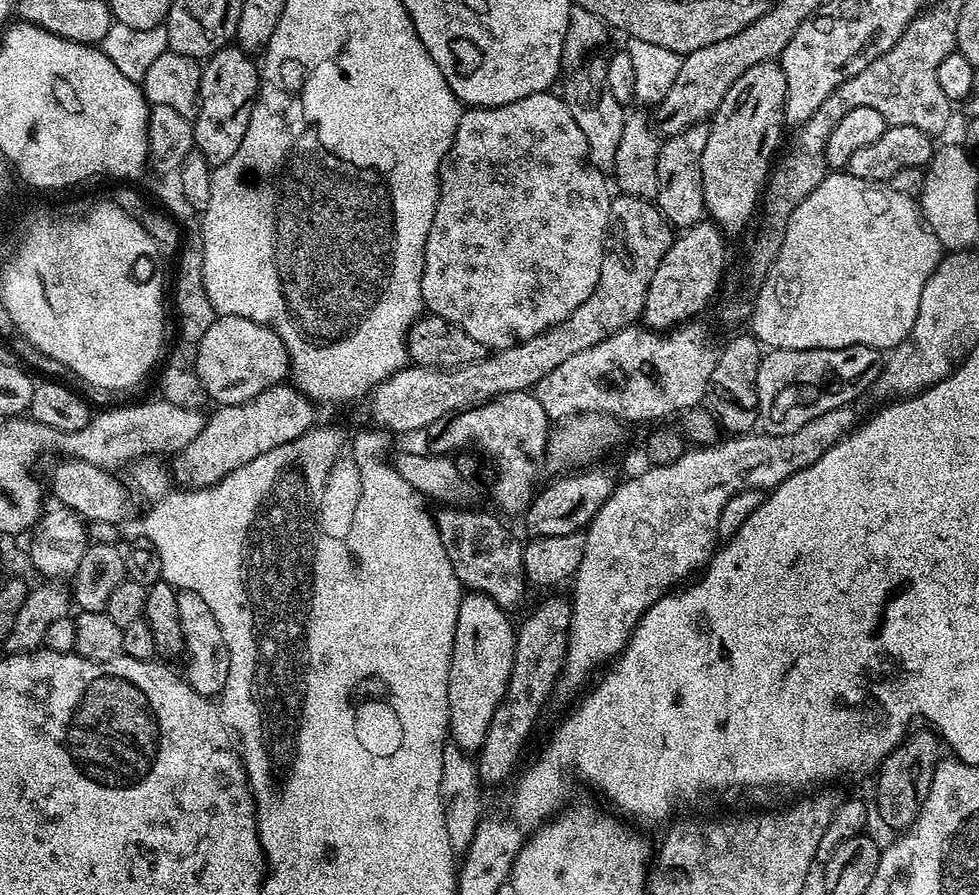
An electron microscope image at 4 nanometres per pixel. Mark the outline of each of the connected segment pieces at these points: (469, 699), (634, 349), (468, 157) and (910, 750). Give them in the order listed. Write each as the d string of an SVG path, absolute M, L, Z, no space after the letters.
M465 591L460 597L448 675L448 735L451 743L465 750L478 750L486 742L490 718L494 718L494 710L498 710L510 682L516 628L508 616L505 609L481 592Z
M689 322L667 332L653 332L643 326L633 326L618 330L618 334L610 334L598 346L590 346L590 350L581 350L566 358L556 369L550 370L542 382L538 382L534 395L542 402L542 410L546 410L549 421L559 422L569 416L581 416L587 412L613 416L616 420L628 424L644 424L647 420L664 422L667 416L683 414L696 410L705 403L708 394L710 374L714 374L714 366L718 355L718 344L712 341L708 328L701 322Z
M555 91L530 94L530 98L518 98L518 102L510 102L506 106L493 108L468 108L461 111L460 121L452 139L452 145L444 161L440 164L440 193L438 206L434 210L434 222L430 222L430 234L424 247L424 265L422 266L422 298L424 307L431 315L446 318L446 322L454 322L474 342L482 342L486 350L509 348L515 344L534 338L534 334L542 334L554 326L558 326L598 286L598 278L602 274L602 258L604 242L608 238L608 221L612 218L613 193L608 193L605 173L599 172L588 160L586 137L578 122L574 122L574 114L566 106L566 102Z
M924 730L928 732L916 732L913 731L911 734L905 736L904 743L899 744L888 756L881 762L878 771L875 773L876 776L876 808L874 804L874 812L880 815L880 820L885 824L888 828L893 828L893 833L899 834L904 831L904 829L910 827L910 825L916 823L916 819L918 818L918 814L922 810L922 806L926 802L926 794L930 794L930 782L934 782L934 774L936 773L936 767L940 765L940 761L942 759L942 753L940 753L940 748L942 749L942 740L939 735L935 731L932 730Z

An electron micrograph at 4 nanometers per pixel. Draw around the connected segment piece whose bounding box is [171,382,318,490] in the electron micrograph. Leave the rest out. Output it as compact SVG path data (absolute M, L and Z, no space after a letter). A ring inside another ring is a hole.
M288 382L262 390L262 394L244 404L217 407L217 412L205 419L198 436L171 457L175 483L177 480L180 483L177 485L188 490L209 488L226 478L226 474L238 470L238 466L246 466L246 462L258 458L258 454L266 454L266 450L274 450L274 446L294 442L294 438L317 427L316 408L313 401Z

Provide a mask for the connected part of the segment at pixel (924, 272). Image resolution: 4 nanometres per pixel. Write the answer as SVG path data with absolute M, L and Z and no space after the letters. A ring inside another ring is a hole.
M832 170L824 177L808 197L790 214L784 237L780 243L778 254L764 276L762 286L755 293L750 317L751 335L769 349L785 348L786 350L814 350L815 348L841 348L842 346L870 346L881 350L891 350L900 345L910 334L910 326L914 326L914 318L918 318L918 302L922 298L922 286L934 274L938 266L942 249L938 238L926 227L924 217L920 215L920 205L906 194L898 194L898 190L888 187L887 183L875 184L862 178L854 178L847 170Z

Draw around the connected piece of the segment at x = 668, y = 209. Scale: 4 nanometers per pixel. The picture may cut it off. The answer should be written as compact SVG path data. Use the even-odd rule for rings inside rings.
M695 124L667 137L658 154L658 190L654 203L673 229L683 230L705 219L702 194L702 150L706 150L708 124Z

